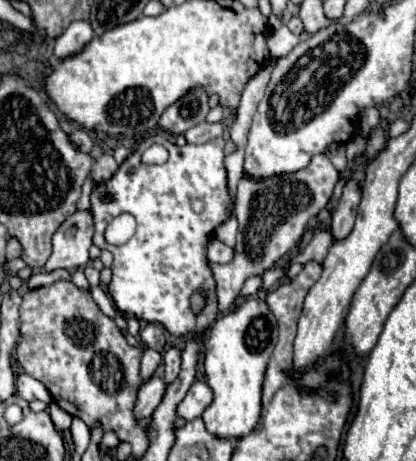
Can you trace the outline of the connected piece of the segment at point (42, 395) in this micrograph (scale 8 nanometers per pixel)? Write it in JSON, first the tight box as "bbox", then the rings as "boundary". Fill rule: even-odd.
{"bbox":[16,373,52,403],"boundary":[[[22,373],[22,375],[18,377],[18,381],[16,381],[16,393],[18,393],[22,399],[26,399],[26,401],[34,401],[34,399],[40,399],[40,401],[44,401],[44,403],[50,403],[50,401],[52,401],[48,389],[46,389],[40,381],[36,381],[34,377],[30,377],[30,375],[26,375],[26,373]]]}

